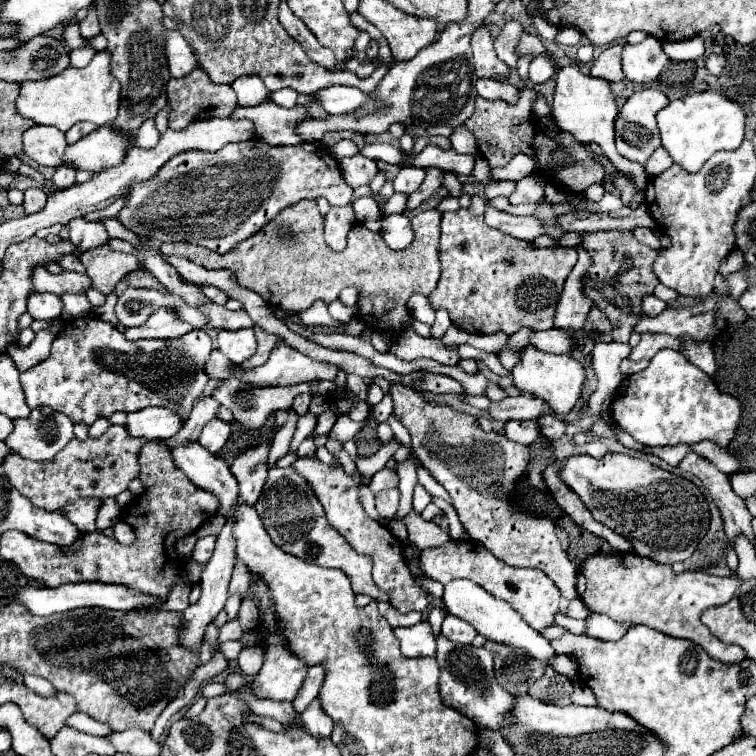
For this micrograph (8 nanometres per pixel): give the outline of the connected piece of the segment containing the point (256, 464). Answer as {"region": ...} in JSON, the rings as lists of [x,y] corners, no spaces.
{"region":[[[271,440],[259,442],[255,448],[237,456],[235,462],[231,464],[231,474],[239,482],[239,498],[241,498],[239,502],[241,504],[245,504],[245,502],[255,504],[261,494],[261,488],[267,480],[265,462],[267,462],[269,446],[271,446]]]}

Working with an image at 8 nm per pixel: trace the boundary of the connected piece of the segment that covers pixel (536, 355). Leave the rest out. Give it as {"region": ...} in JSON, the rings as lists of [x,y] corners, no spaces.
{"region":[[[527,346],[521,352],[521,360],[513,366],[511,378],[513,378],[513,384],[519,390],[529,392],[529,394],[533,394],[537,398],[543,398],[555,414],[563,414],[565,416],[579,402],[581,386],[585,382],[585,370],[583,370],[581,362],[577,362],[569,354],[549,354],[549,352],[537,350],[533,346]]]}

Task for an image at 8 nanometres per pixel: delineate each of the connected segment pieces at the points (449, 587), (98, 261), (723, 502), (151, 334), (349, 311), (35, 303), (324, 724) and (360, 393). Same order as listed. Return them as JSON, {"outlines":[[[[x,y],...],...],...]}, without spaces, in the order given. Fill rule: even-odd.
{"outlines":[[[[451,580],[449,584],[445,584],[441,600],[443,600],[447,612],[469,622],[479,634],[483,634],[485,638],[489,638],[493,642],[507,644],[513,648],[523,648],[533,658],[539,658],[539,660],[547,660],[555,654],[549,640],[543,638],[537,630],[533,630],[529,624],[525,624],[521,620],[521,616],[517,616],[517,612],[513,612],[513,608],[509,608],[509,604],[505,604],[503,600],[497,600],[495,596],[489,596],[489,592],[485,592],[481,586],[473,584],[471,580]]],[[[106,244],[85,252],[81,262],[87,268],[87,276],[93,280],[93,288],[103,294],[111,294],[119,280],[141,268],[135,256],[113,251]]],[[[689,452],[679,462],[679,468],[683,472],[693,472],[705,484],[705,488],[709,488],[709,494],[721,512],[723,528],[725,528],[729,542],[733,542],[733,536],[737,532],[745,532],[745,536],[749,536],[749,540],[755,542],[755,536],[751,530],[751,518],[753,516],[745,508],[743,500],[733,492],[733,488],[727,480],[727,474],[717,470],[707,458],[699,456],[697,452]]],[[[159,308],[155,310],[145,324],[137,326],[137,328],[129,328],[125,332],[125,338],[129,340],[141,340],[141,338],[165,338],[165,340],[173,340],[173,338],[181,338],[185,334],[189,334],[193,330],[191,324],[187,324],[185,320],[181,320],[177,316],[175,308]]],[[[335,300],[333,304],[329,304],[327,308],[329,308],[331,318],[337,320],[337,322],[349,322],[351,318],[357,316],[357,308],[345,308],[339,300]]],[[[31,292],[27,296],[27,312],[33,320],[51,320],[61,314],[61,300],[55,294]]],[[[315,698],[305,712],[301,712],[301,720],[305,724],[305,728],[309,730],[309,734],[317,736],[317,738],[327,738],[331,736],[333,730],[333,722],[329,720],[329,716],[321,710],[321,700]]],[[[347,374],[347,388],[357,396],[357,400],[367,398],[367,384],[357,374]]]]}

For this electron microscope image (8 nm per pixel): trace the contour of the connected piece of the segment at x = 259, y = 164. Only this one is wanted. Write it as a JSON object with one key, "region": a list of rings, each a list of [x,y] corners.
{"region":[[[251,138],[251,140],[245,140],[245,142],[225,144],[225,146],[223,146],[221,150],[217,150],[217,152],[205,152],[205,150],[187,150],[187,152],[179,152],[179,154],[173,156],[169,162],[165,162],[165,164],[161,166],[161,170],[159,170],[153,178],[145,180],[145,182],[141,182],[141,184],[135,184],[135,186],[131,188],[131,192],[129,192],[129,202],[127,202],[127,206],[121,210],[119,220],[121,220],[121,224],[123,224],[125,228],[133,230],[133,232],[139,234],[139,236],[153,236],[153,238],[159,240],[159,242],[191,242],[191,244],[199,244],[199,246],[205,246],[205,248],[209,248],[209,250],[215,250],[215,252],[221,252],[221,254],[223,254],[223,252],[229,252],[237,242],[249,238],[253,232],[257,232],[259,228],[263,228],[263,224],[269,222],[269,220],[271,220],[277,212],[281,212],[283,208],[287,208],[287,206],[291,206],[291,204],[295,204],[297,200],[303,200],[303,198],[315,200],[317,196],[325,196],[325,198],[329,200],[331,206],[347,206],[347,204],[351,202],[351,198],[353,198],[353,190],[351,190],[351,188],[347,186],[347,182],[343,180],[343,176],[341,176],[341,172],[339,172],[339,164],[337,164],[337,160],[333,158],[333,154],[329,152],[327,146],[323,146],[323,144],[319,144],[319,142],[301,142],[301,144],[295,144],[295,146],[269,146],[269,144],[265,144],[263,140]]]}

